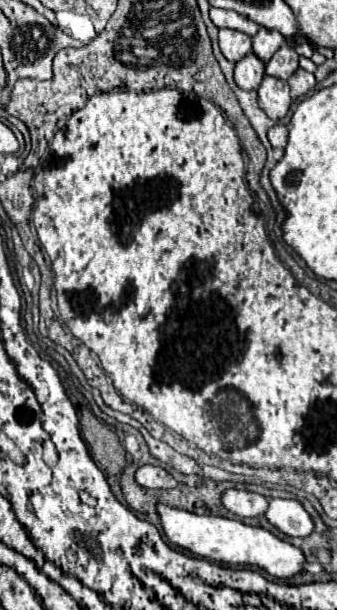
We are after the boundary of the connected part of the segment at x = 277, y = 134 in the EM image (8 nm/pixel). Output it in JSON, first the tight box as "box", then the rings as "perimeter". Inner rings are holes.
{"box":[269,124,287,148],"perimeter":[[[275,124],[271,130],[269,130],[269,142],[273,148],[285,148],[287,144],[287,128],[283,124]]]}

